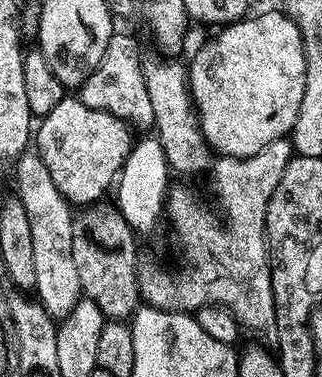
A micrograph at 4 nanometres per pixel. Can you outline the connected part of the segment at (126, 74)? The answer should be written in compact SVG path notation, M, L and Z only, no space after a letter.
M114 33L110 37L110 45L106 45L104 60L86 77L86 81L78 89L78 98L90 109L105 111L133 128L152 127L154 108L150 105L150 96L146 93L146 77L142 50L132 35Z

